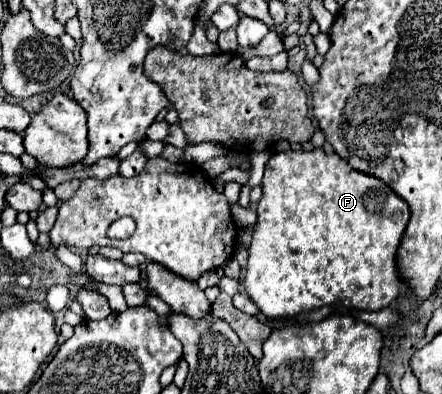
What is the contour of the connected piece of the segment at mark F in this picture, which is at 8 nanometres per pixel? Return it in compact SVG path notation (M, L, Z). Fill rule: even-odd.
M314 148L310 152L306 152L306 150L274 152L268 158L266 168L264 168L262 198L258 202L256 214L258 214L258 220L254 224L252 240L248 246L248 266L246 266L246 274L244 274L244 290L266 318L296 316L300 312L316 310L322 306L344 306L344 308L356 308L356 310L382 310L382 308L390 306L390 302L400 294L400 278L396 272L396 248L398 248L400 238L404 234L404 226L408 224L410 210L382 180L350 168L348 162L342 160L340 156L324 154L322 148Z

